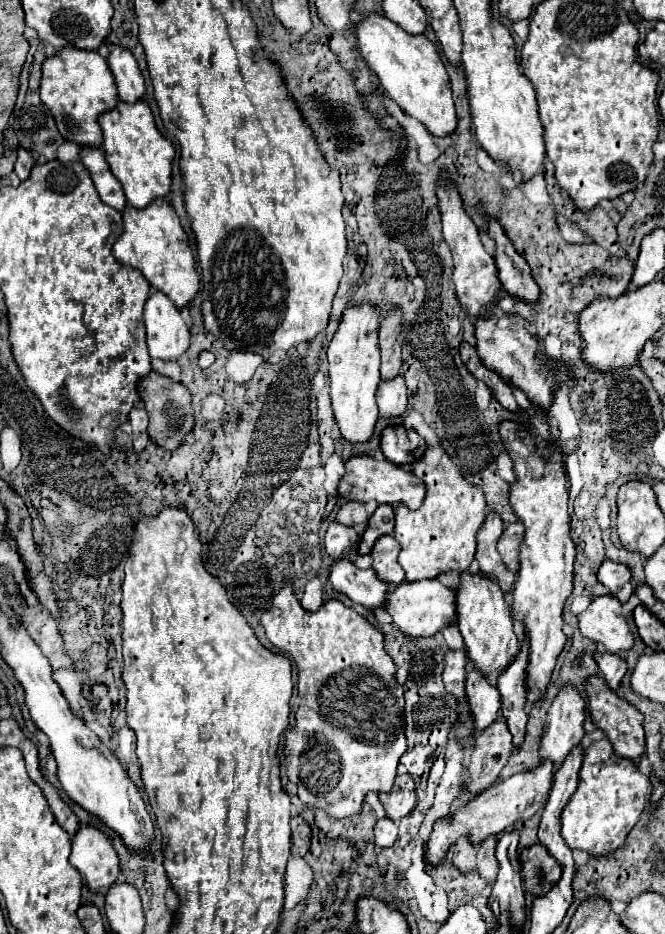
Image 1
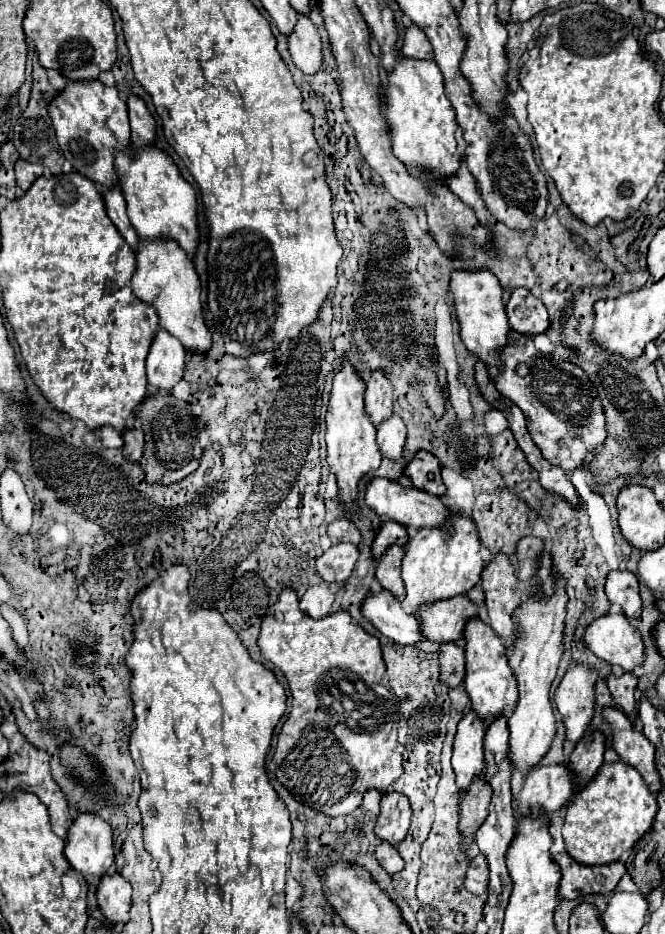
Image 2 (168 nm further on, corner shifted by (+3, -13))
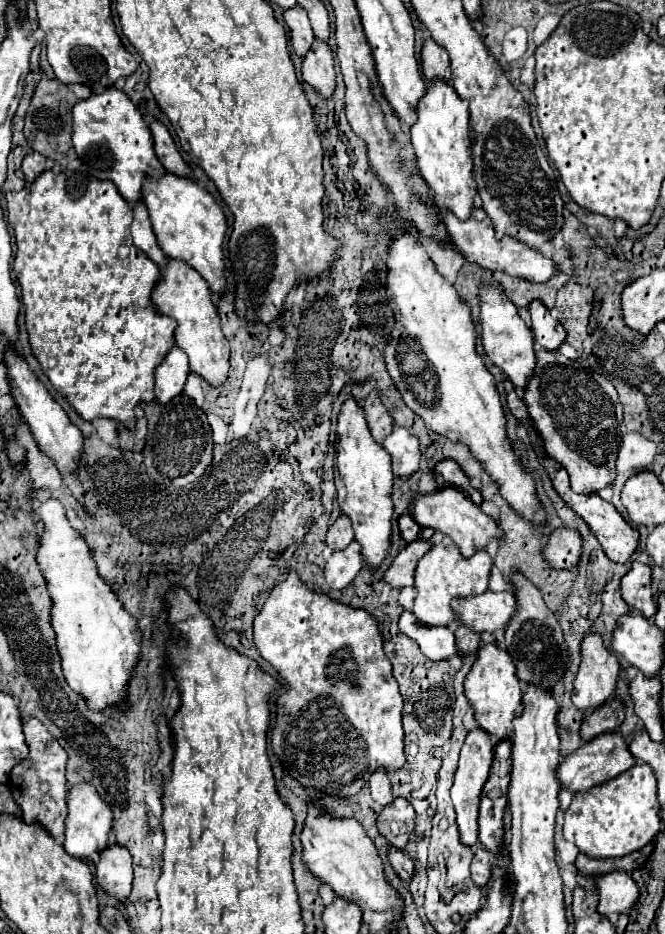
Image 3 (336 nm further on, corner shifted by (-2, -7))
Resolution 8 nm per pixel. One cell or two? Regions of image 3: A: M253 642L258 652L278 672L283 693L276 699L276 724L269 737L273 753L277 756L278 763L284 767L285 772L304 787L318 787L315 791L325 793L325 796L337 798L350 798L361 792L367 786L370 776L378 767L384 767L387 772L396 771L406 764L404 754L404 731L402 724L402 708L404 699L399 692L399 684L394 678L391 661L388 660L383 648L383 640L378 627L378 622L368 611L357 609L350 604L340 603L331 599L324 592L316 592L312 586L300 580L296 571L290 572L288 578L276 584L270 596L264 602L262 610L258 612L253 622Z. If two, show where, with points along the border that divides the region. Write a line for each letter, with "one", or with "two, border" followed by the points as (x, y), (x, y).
A: one

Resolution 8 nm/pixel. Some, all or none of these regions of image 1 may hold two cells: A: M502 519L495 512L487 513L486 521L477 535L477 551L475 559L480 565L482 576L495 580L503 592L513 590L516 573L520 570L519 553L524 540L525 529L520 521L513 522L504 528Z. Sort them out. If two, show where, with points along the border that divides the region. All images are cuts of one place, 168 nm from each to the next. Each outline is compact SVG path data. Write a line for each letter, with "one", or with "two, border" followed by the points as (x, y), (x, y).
A: two, border (505, 528), (496, 540), (496, 548), (505, 566), (515, 574)

